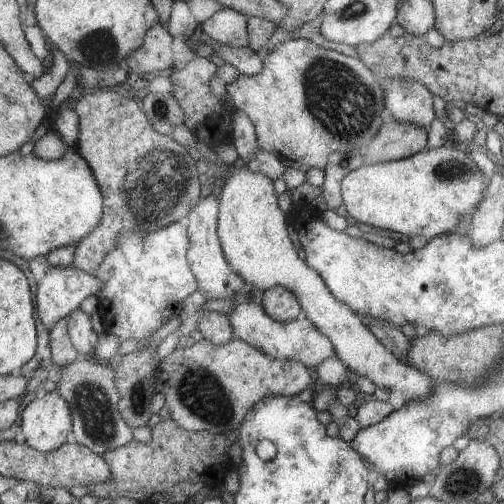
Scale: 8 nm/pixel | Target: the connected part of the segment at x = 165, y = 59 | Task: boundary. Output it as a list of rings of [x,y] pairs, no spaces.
[[[159,23],[152,24],[144,36],[141,48],[126,57],[125,62],[129,70],[135,74],[145,74],[169,68],[173,62],[171,42],[171,35],[165,32],[163,26],[159,26]]]

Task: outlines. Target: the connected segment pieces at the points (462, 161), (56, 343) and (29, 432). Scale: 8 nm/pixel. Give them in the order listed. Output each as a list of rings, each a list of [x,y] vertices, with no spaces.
[[[447,143],[437,148],[425,148],[411,156],[396,161],[383,161],[372,165],[361,164],[348,172],[340,184],[345,216],[350,221],[363,222],[375,228],[384,228],[413,237],[433,238],[452,232],[463,214],[472,214],[482,202],[487,187],[481,170],[468,154],[467,148],[456,143]]]
[[[64,316],[63,319],[58,320],[53,328],[50,330],[50,341],[52,346],[52,355],[56,368],[64,367],[72,362],[85,359],[83,353],[77,350],[73,344],[68,329],[70,316]]]
[[[58,390],[30,402],[21,421],[25,440],[41,452],[56,451],[73,439],[72,408]]]

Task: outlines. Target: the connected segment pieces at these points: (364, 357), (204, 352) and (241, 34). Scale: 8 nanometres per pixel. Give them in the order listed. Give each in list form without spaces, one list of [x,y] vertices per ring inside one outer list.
[[[233,166],[233,171],[220,173],[224,185],[221,187],[219,196],[219,219],[217,223],[217,236],[220,237],[220,245],[224,251],[225,260],[229,266],[247,284],[265,290],[271,287],[283,287],[289,289],[297,300],[300,300],[305,318],[315,326],[315,328],[334,344],[335,355],[339,360],[359,377],[369,379],[377,388],[383,388],[389,392],[399,392],[404,402],[426,401],[434,394],[435,381],[420,373],[407,363],[401,362],[393,353],[384,347],[380,340],[377,340],[373,333],[361,322],[360,316],[351,312],[341,301],[332,295],[332,291],[324,282],[321,282],[320,273],[316,269],[305,266],[306,262],[301,262],[289,242],[287,226],[283,220],[283,212],[277,208],[277,196],[273,192],[271,180],[262,172],[251,172],[245,166]]]
[[[197,337],[192,346],[175,347],[155,367],[153,381],[155,392],[163,395],[171,419],[181,428],[227,436],[227,426],[229,430],[240,426],[246,413],[264,397],[296,397],[309,386],[309,371],[297,361],[267,356],[241,339],[214,345]]]
[[[225,8],[213,13],[202,22],[202,32],[204,39],[209,42],[235,48],[247,46],[245,16],[233,9]]]

